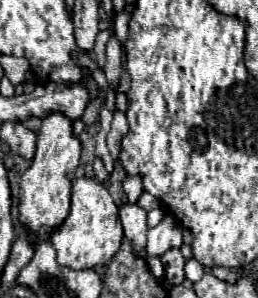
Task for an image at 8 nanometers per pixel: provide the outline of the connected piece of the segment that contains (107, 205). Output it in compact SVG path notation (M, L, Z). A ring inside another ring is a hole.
M78 178L72 182L72 208L68 218L50 236L56 248L58 264L74 270L106 266L110 258L120 250L122 244L122 224L118 218L118 208L108 194L106 186L94 178Z

